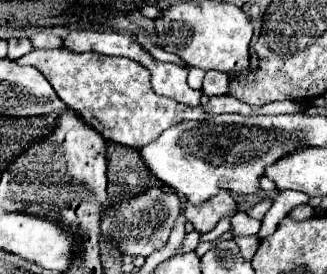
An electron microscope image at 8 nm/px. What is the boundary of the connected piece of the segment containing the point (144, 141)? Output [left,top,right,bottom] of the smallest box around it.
[20,49,308,149]

